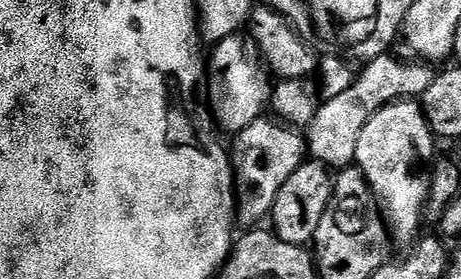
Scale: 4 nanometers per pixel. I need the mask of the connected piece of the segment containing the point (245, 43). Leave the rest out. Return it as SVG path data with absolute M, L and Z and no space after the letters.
M238 33L212 44L211 51L213 56L210 54L207 59L207 87L209 83L207 103L211 108L213 122L222 132L223 130L230 133L245 131L250 125L258 122L264 116L261 114L267 111L266 104L264 107L261 103L253 103L249 95L261 95L268 89L270 72L257 46L244 34Z

